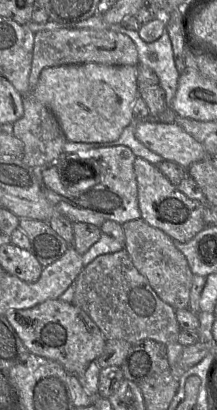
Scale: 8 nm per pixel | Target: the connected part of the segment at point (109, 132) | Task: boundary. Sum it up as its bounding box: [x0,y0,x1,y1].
[32,62,139,141]

